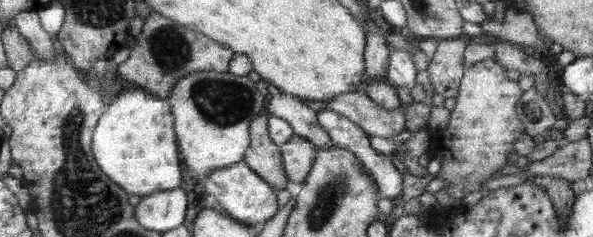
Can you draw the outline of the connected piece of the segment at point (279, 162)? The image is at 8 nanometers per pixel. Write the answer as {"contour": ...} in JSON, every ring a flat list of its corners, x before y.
{"contour":[[259,115,251,121,249,128,252,143,246,151,243,160,247,166,255,171,268,185,276,191,286,188,289,177,285,172,285,164,280,148,269,136,269,126,266,115]]}

